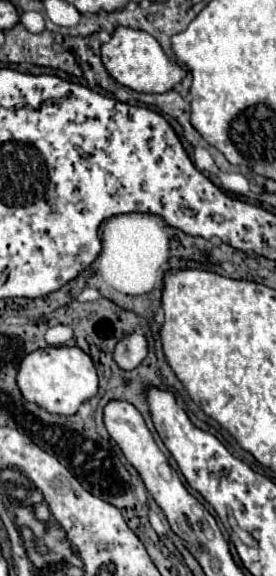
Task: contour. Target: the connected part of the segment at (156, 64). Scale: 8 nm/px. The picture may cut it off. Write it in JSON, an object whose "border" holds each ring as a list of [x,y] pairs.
{"border":[[[117,27],[111,35],[111,41],[101,45],[101,59],[109,75],[119,81],[121,85],[139,91],[139,93],[165,93],[171,91],[177,83],[183,81],[187,75],[185,69],[181,69],[177,63],[173,63],[157,43],[153,35],[139,29],[129,27]]]}

